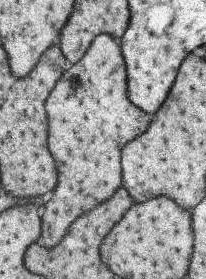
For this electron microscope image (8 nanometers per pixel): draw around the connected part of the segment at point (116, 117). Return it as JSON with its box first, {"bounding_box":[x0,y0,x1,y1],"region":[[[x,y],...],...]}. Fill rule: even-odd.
{"bounding_box":[39,34,151,250],"region":[[[101,34],[93,38],[89,52],[63,72],[45,100],[47,146],[57,164],[57,184],[49,202],[43,204],[40,217],[39,238],[47,250],[59,244],[67,226],[79,214],[107,200],[119,188],[119,150],[127,140],[139,136],[139,132],[145,132],[149,126],[151,116],[129,102],[125,80],[119,45],[109,34]]]}

